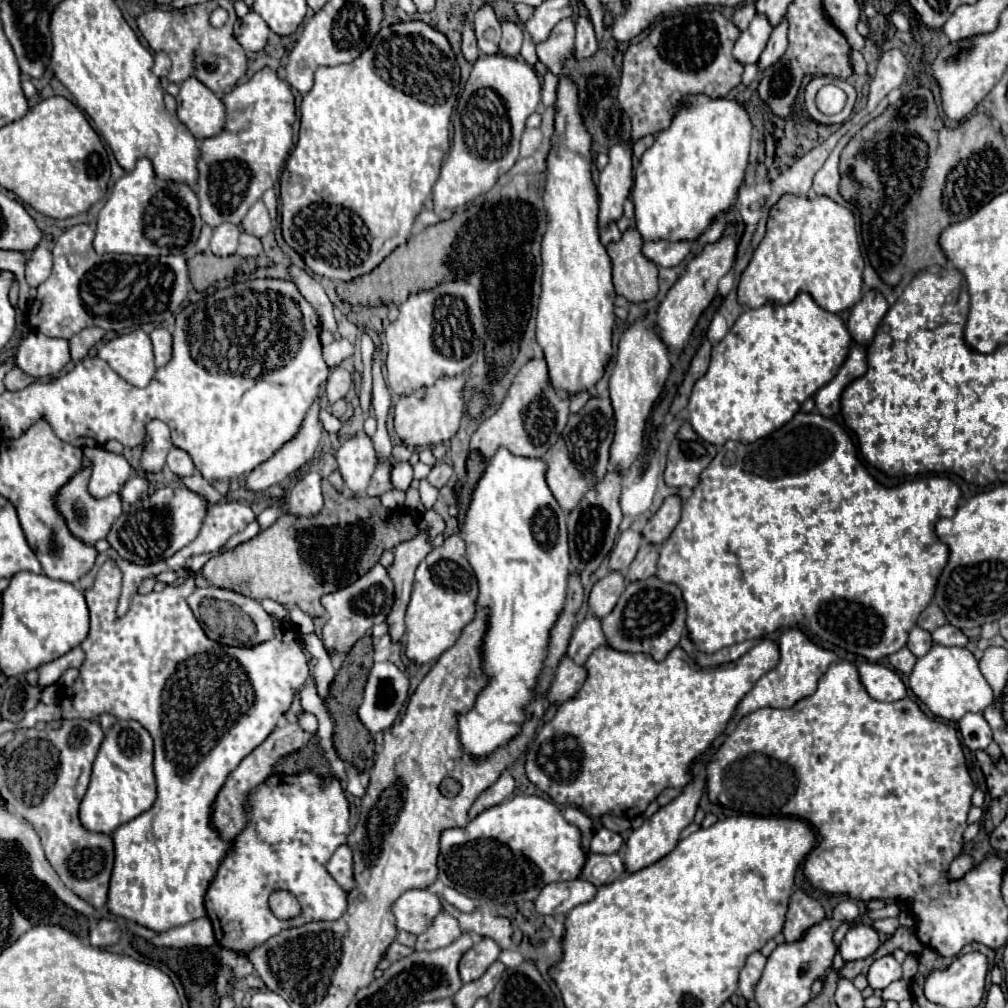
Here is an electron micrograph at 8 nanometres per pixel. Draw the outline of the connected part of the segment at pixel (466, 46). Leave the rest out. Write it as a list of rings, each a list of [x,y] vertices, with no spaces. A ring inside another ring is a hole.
[[[464,21],[464,33],[462,33],[462,55],[466,61],[476,61],[478,59],[478,45],[476,37],[472,31],[472,25]]]

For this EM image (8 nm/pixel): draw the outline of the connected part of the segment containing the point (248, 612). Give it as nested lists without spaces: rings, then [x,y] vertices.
[[[208,585],[204,589],[196,589],[188,597],[188,605],[194,613],[194,617],[204,627],[206,635],[222,645],[234,645],[234,647],[252,647],[258,643],[264,643],[266,639],[274,637],[274,621],[272,617],[262,609],[262,605],[254,599],[248,599],[240,593],[220,589],[214,585]]]

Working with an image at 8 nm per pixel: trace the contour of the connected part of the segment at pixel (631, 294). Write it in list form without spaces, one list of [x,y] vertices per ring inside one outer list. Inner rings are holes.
[[[628,229],[620,241],[610,243],[606,253],[612,261],[612,281],[616,293],[628,303],[650,301],[658,293],[658,267],[642,255],[642,237]]]

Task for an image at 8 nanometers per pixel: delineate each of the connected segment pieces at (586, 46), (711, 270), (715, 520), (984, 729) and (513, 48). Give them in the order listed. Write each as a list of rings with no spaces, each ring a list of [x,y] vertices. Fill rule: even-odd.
[[[576,19],[576,59],[590,59],[598,51],[590,19]]]
[[[724,235],[720,241],[706,245],[704,251],[694,257],[684,275],[672,285],[672,289],[666,293],[664,301],[658,307],[658,317],[656,317],[656,327],[658,327],[658,335],[662,335],[662,341],[666,343],[666,347],[670,347],[672,355],[680,355],[698,317],[702,315],[702,311],[712,303],[712,299],[716,297],[718,291],[718,281],[732,269],[734,265],[734,257],[736,257],[736,249],[738,249],[738,237],[732,235]]]
[[[798,411],[792,417],[792,421],[788,421],[784,427],[780,427],[778,431],[774,431],[764,439],[758,439],[750,445],[738,441],[726,441],[718,449],[718,455],[704,469],[700,483],[694,487],[692,497],[686,499],[680,523],[672,531],[670,539],[660,547],[660,561],[658,561],[656,575],[658,579],[666,583],[674,583],[682,589],[688,607],[686,627],[690,639],[704,653],[714,653],[722,647],[730,647],[746,639],[762,639],[778,629],[802,627],[806,631],[814,631],[818,637],[822,637],[832,645],[838,645],[850,653],[866,657],[868,661],[880,661],[900,651],[906,645],[908,633],[916,625],[918,615],[934,599],[934,587],[938,583],[938,575],[946,567],[948,553],[950,553],[948,547],[936,537],[934,525],[940,517],[952,517],[956,513],[960,497],[962,497],[960,487],[944,475],[926,475],[892,487],[884,487],[870,475],[866,465],[860,461],[850,433],[840,423],[820,415],[818,411],[812,413]]]
[[[966,713],[958,725],[960,725],[960,733],[962,733],[962,739],[968,749],[978,751],[978,749],[986,749],[990,745],[992,731],[982,713]]]
[[[502,21],[502,41],[500,41],[500,53],[518,57],[522,47],[522,29],[516,23]]]

